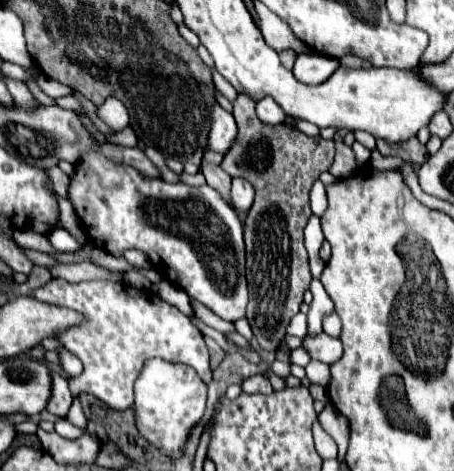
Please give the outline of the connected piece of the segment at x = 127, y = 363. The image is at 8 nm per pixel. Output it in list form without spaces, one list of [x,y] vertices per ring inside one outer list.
[[[51,279],[45,287],[35,291],[35,299],[75,309],[87,319],[79,327],[57,333],[65,349],[77,355],[85,367],[79,377],[69,379],[73,397],[85,391],[111,409],[129,409],[133,405],[133,383],[149,357],[191,365],[205,383],[211,381],[209,353],[203,335],[191,325],[189,317],[153,291],[135,289],[131,285],[125,287],[113,281],[67,283],[63,279]]]

